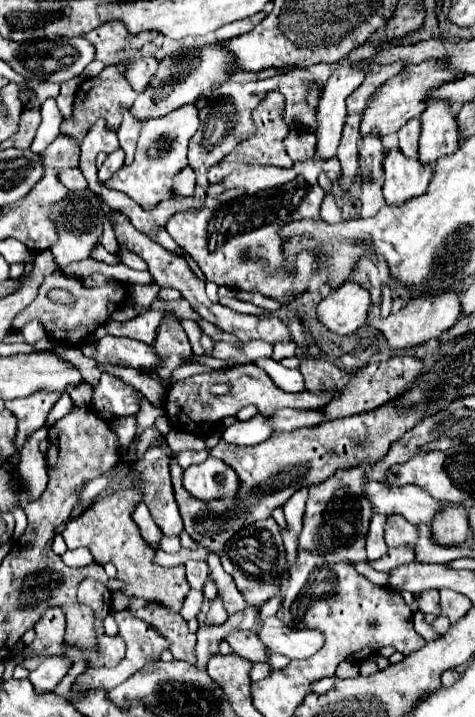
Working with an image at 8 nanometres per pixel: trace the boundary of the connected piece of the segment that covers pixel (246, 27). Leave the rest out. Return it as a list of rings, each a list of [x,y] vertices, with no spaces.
[[[261,11],[261,13],[257,13],[257,15],[249,17],[249,19],[241,19],[241,21],[223,25],[223,27],[215,33],[215,37],[217,37],[217,41],[227,41],[227,39],[233,39],[233,37],[239,37],[239,35],[243,35],[243,33],[249,33],[253,27],[257,27],[265,17],[267,17],[267,13]]]

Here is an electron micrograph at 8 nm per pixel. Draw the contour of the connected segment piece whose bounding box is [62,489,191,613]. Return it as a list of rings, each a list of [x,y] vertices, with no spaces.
[[[119,489],[105,495],[107,497],[101,497],[97,503],[93,503],[81,517],[66,523],[62,537],[67,547],[87,547],[99,565],[113,563],[117,567],[117,579],[125,583],[125,595],[145,601],[157,601],[171,613],[179,613],[191,589],[186,579],[185,565],[159,567],[153,563],[155,549],[147,541],[143,541],[141,529],[133,521],[133,511],[142,500],[136,489]]]

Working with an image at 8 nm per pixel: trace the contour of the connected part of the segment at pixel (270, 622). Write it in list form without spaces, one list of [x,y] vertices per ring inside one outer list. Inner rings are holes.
[[[267,617],[265,625],[257,629],[257,637],[269,655],[279,653],[289,659],[307,659],[323,647],[323,635],[319,631],[289,629],[279,617]]]

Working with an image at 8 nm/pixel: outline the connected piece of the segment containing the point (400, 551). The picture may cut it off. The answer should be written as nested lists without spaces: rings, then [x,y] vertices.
[[[403,545],[403,547],[397,547],[397,549],[389,549],[385,553],[385,557],[381,557],[379,561],[369,561],[369,563],[377,571],[389,571],[397,565],[405,565],[405,563],[411,563],[411,561],[415,561],[415,549],[407,549]]]

